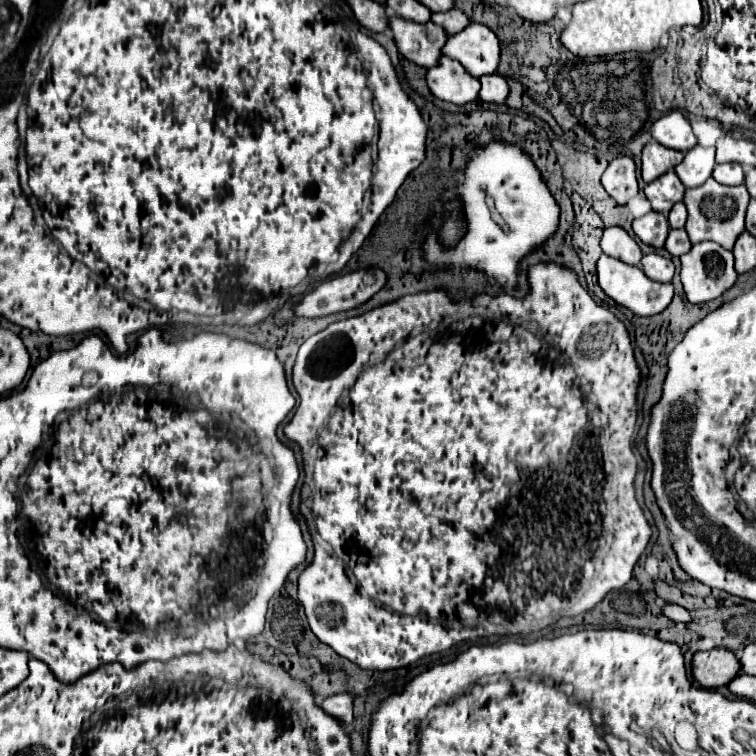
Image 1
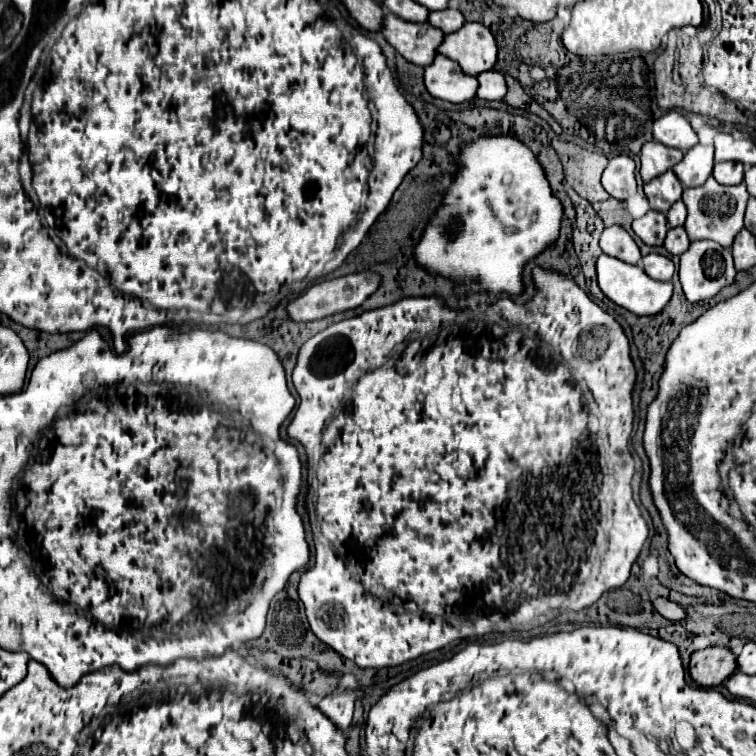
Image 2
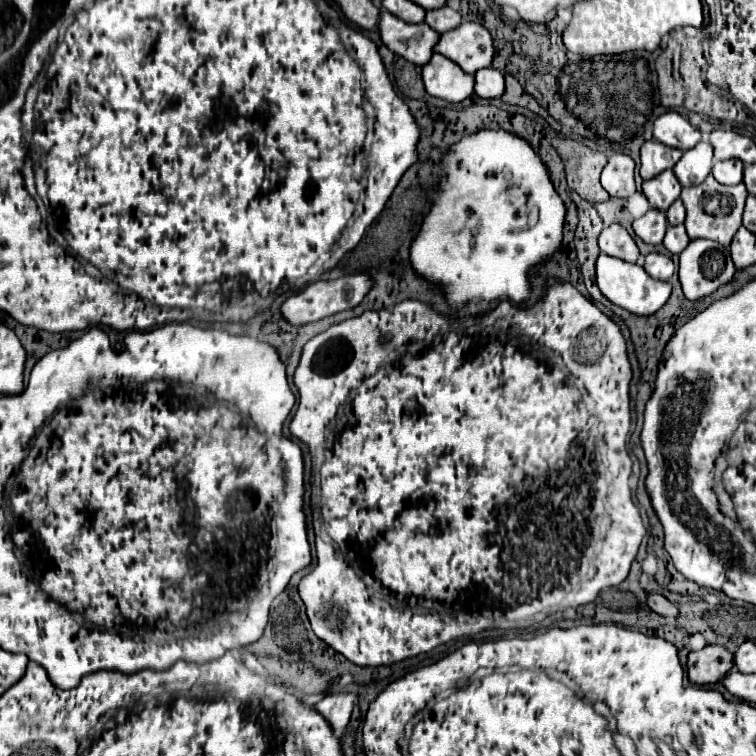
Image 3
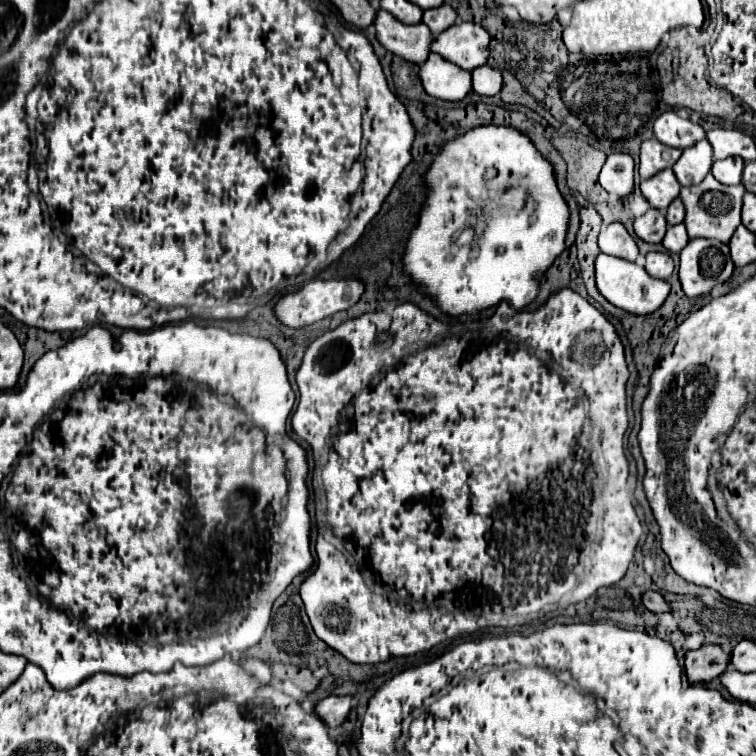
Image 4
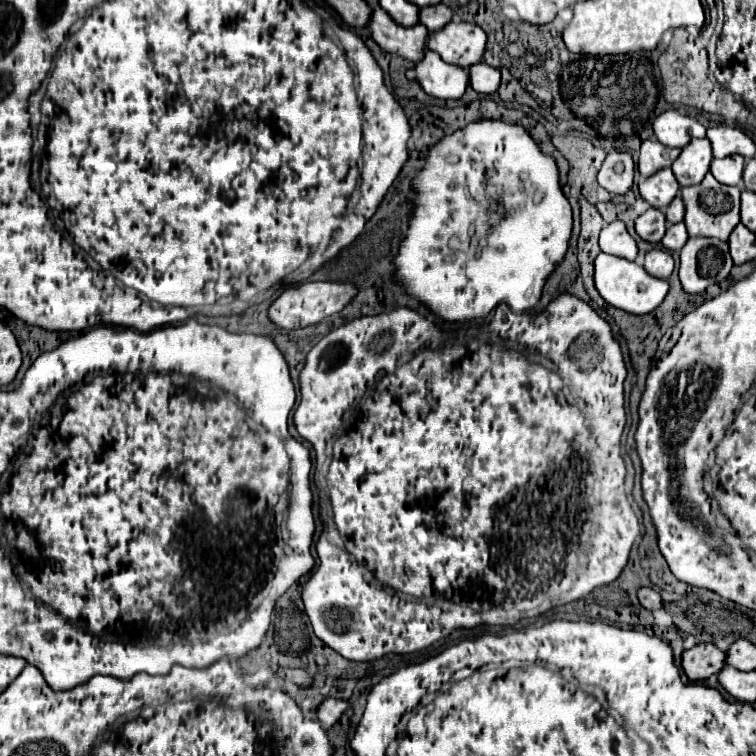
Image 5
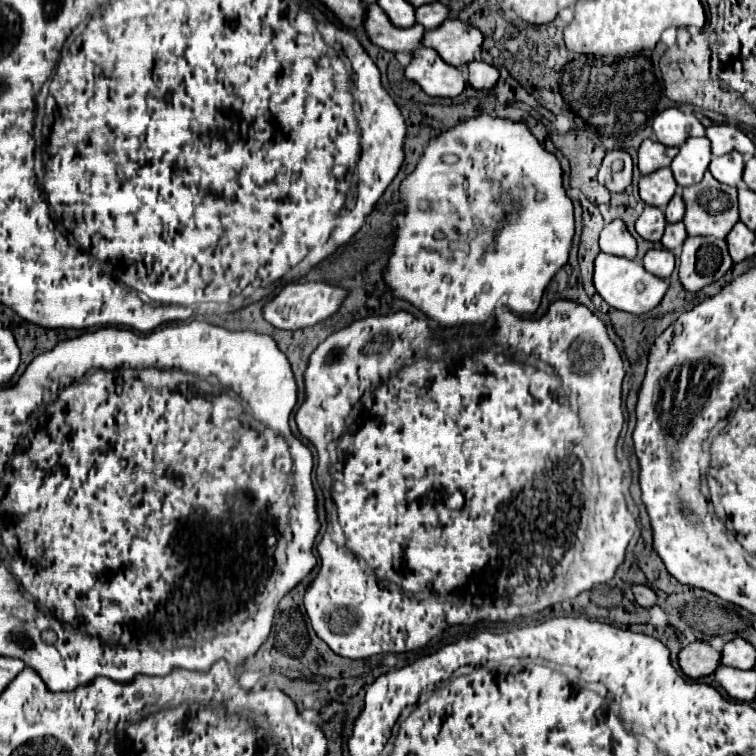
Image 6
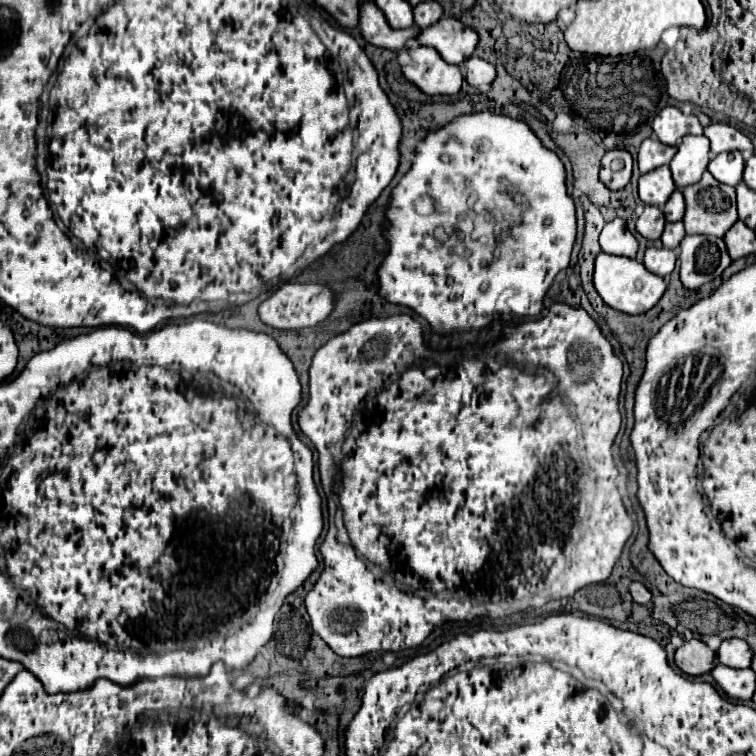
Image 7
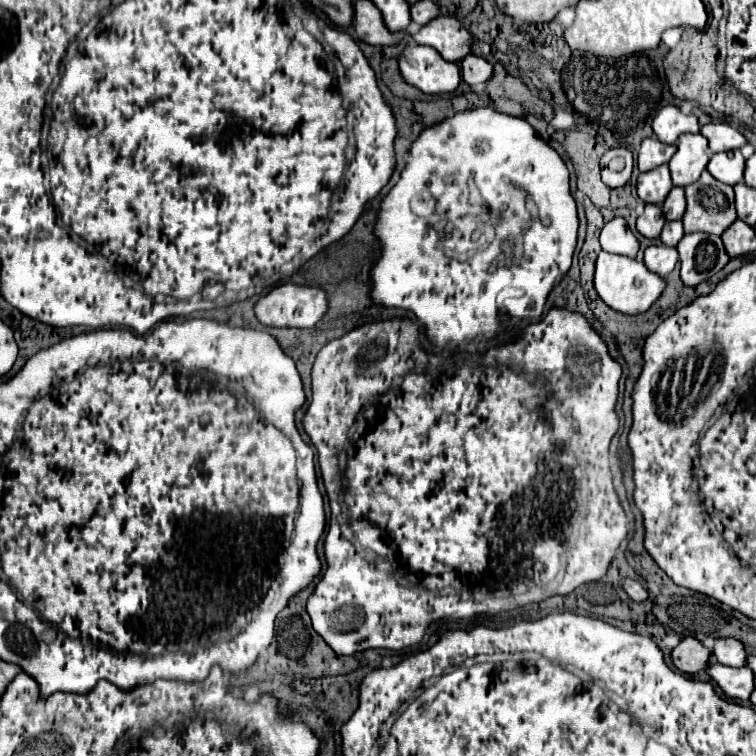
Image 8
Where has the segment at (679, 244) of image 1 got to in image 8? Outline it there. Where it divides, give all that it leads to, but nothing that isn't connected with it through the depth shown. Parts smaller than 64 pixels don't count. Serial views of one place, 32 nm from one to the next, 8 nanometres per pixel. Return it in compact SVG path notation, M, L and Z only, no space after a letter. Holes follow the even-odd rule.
M666 222L662 234L660 234L660 240L662 244L666 246L676 246L680 242L680 238L684 236L684 228L682 228L682 222Z

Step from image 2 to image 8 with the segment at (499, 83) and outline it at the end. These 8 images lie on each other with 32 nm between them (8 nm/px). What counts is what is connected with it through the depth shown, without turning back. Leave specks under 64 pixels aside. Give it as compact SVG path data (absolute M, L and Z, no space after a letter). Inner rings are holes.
M468 54L464 56L462 60L462 80L470 86L474 84L484 84L490 76L492 76L492 64L488 64L484 58L480 56L474 56L474 54Z

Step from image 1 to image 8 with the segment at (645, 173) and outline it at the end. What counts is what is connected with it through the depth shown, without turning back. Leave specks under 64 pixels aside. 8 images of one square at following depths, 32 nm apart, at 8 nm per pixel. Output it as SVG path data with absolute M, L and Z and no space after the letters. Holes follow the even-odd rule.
M646 138L640 144L640 152L638 152L638 168L640 172L648 172L660 164L666 164L672 154L676 152L674 144L664 144L658 138Z

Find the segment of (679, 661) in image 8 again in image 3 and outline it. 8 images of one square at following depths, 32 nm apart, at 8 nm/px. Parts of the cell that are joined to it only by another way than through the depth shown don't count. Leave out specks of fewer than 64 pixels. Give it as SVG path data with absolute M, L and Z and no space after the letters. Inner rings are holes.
M704 646L698 652L688 654L688 678L694 684L712 684L724 678L734 660L732 654L722 646Z

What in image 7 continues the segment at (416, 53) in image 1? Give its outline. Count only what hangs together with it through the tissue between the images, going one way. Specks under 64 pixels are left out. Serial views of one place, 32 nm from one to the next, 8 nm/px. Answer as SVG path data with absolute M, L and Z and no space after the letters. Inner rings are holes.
M360 2L360 26L362 38L374 46L390 48L390 50L404 50L408 42L414 40L418 30L392 30L374 2Z

